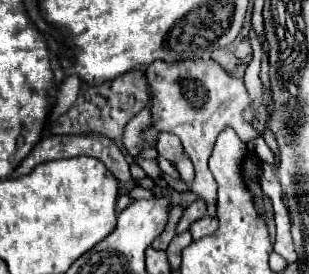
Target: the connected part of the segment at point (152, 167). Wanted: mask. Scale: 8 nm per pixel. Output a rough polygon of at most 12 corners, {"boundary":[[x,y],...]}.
{"boundary":[[136,157],[136,163],[150,177],[160,177],[160,167],[152,159]]}

